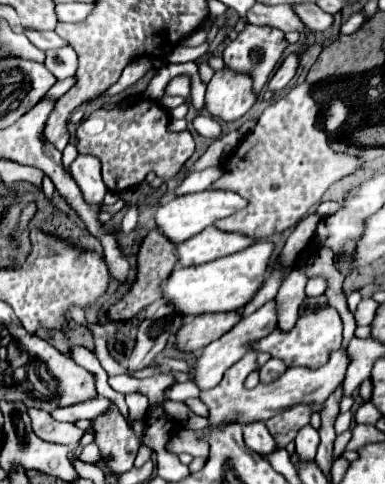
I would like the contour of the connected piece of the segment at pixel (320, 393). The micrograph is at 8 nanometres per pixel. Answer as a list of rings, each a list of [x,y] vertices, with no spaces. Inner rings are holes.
[[[341,348],[338,351],[332,351],[326,365],[322,365],[318,369],[303,366],[290,367],[272,383],[258,383],[254,389],[244,389],[246,377],[253,371],[258,371],[257,356],[256,351],[246,353],[236,365],[232,365],[224,373],[224,379],[214,389],[202,391],[202,399],[204,399],[204,403],[208,405],[208,411],[210,411],[212,429],[218,427],[224,421],[232,421],[232,417],[240,417],[240,423],[266,421],[266,419],[274,417],[276,413],[280,413],[284,409],[302,405],[304,401],[308,401],[308,405],[324,403],[330,397],[330,393],[344,381],[350,362],[347,350]]]

